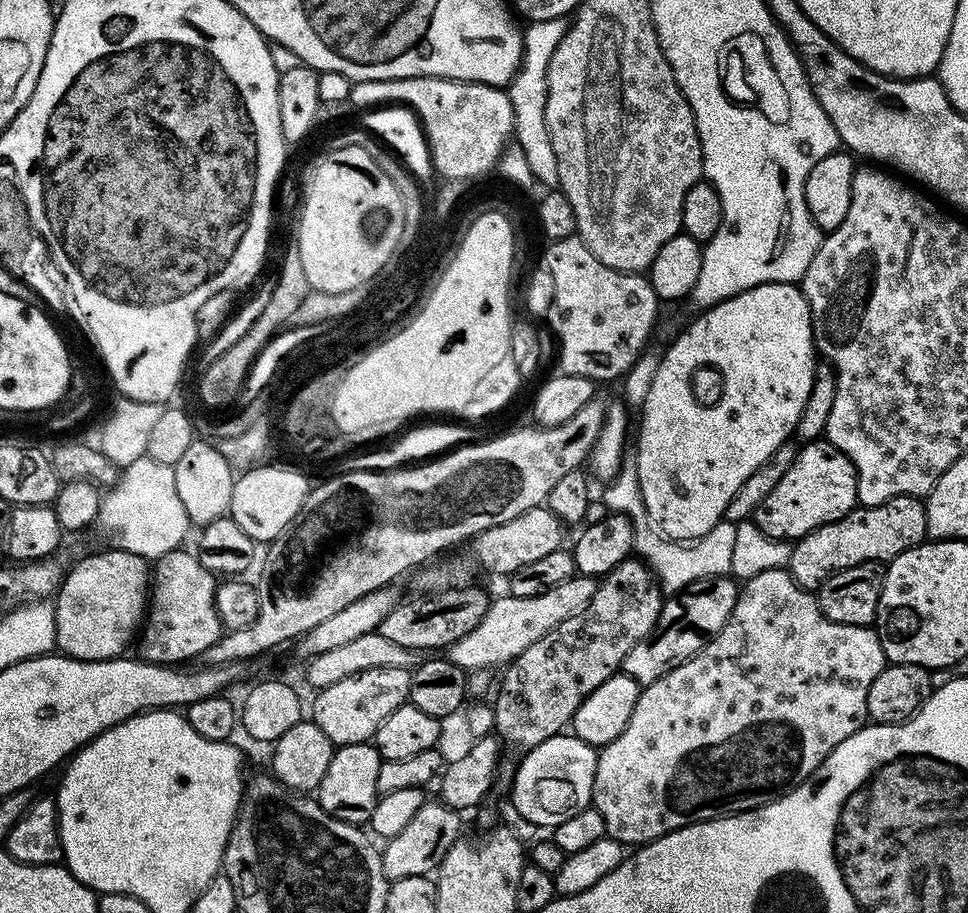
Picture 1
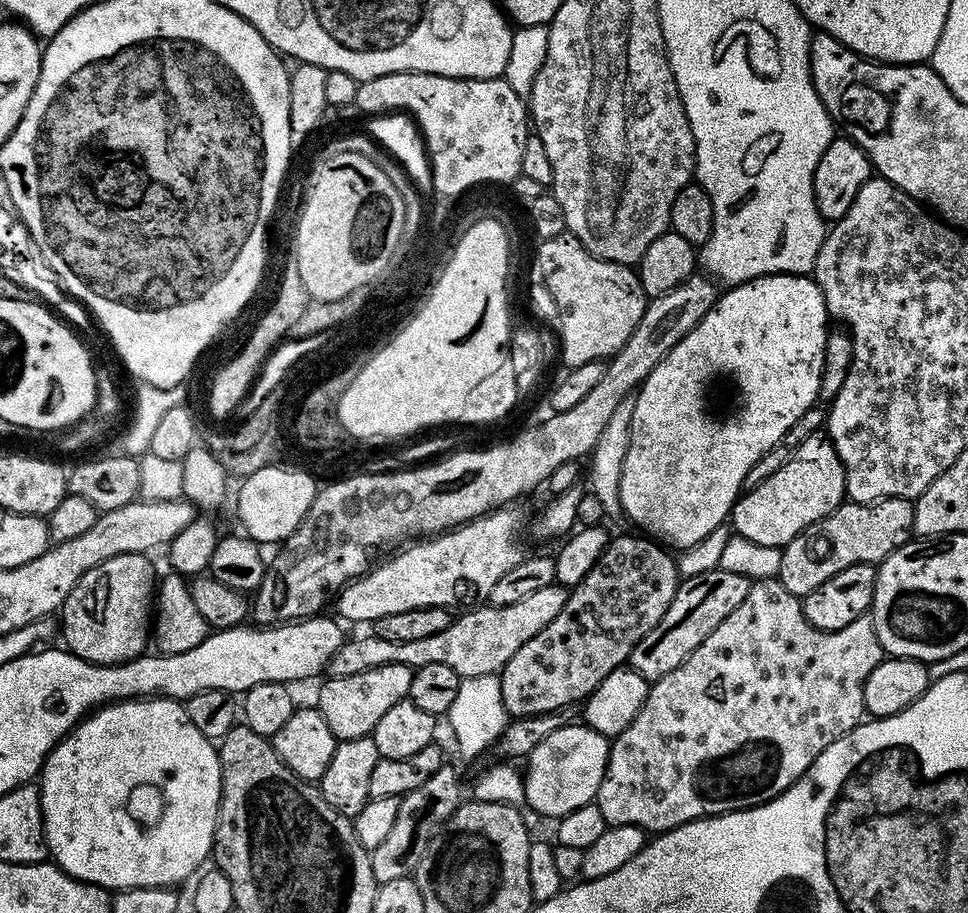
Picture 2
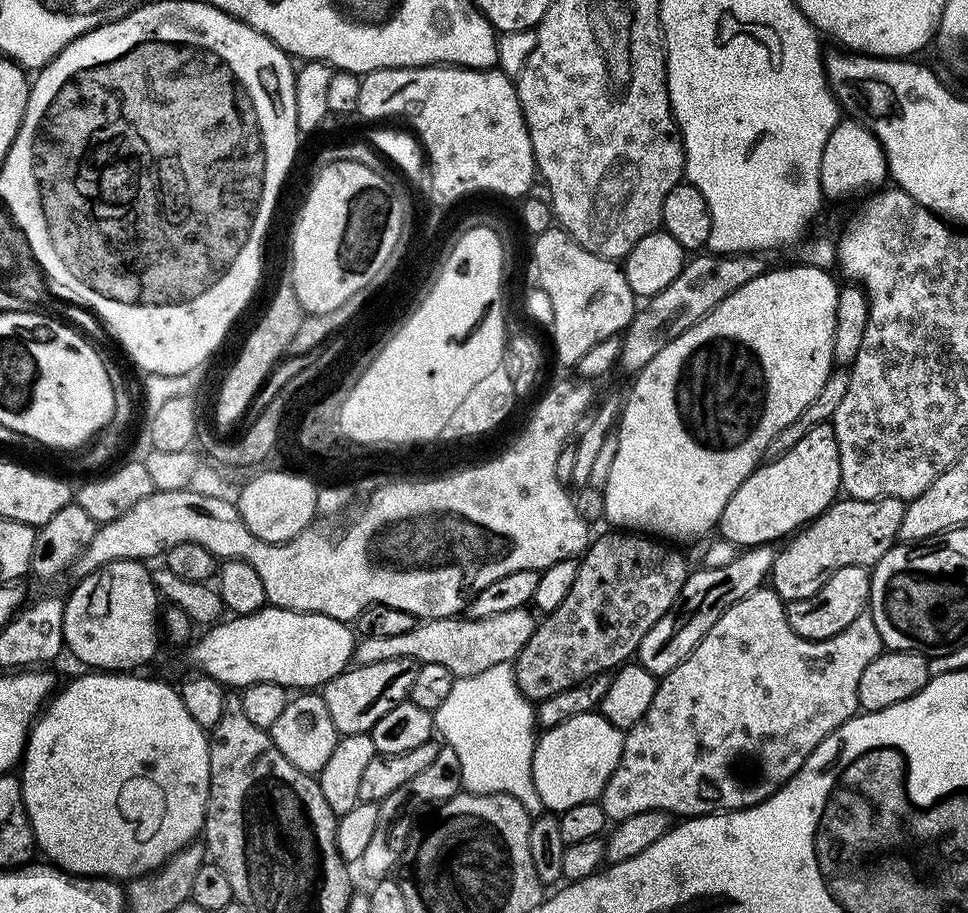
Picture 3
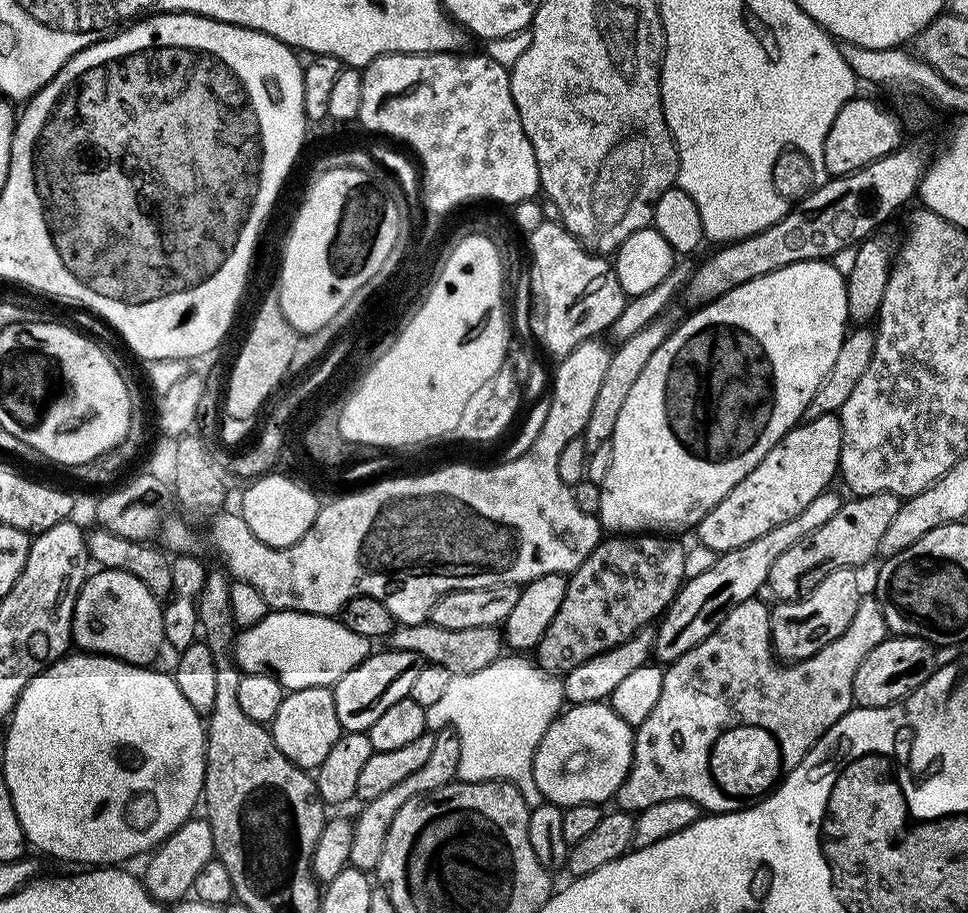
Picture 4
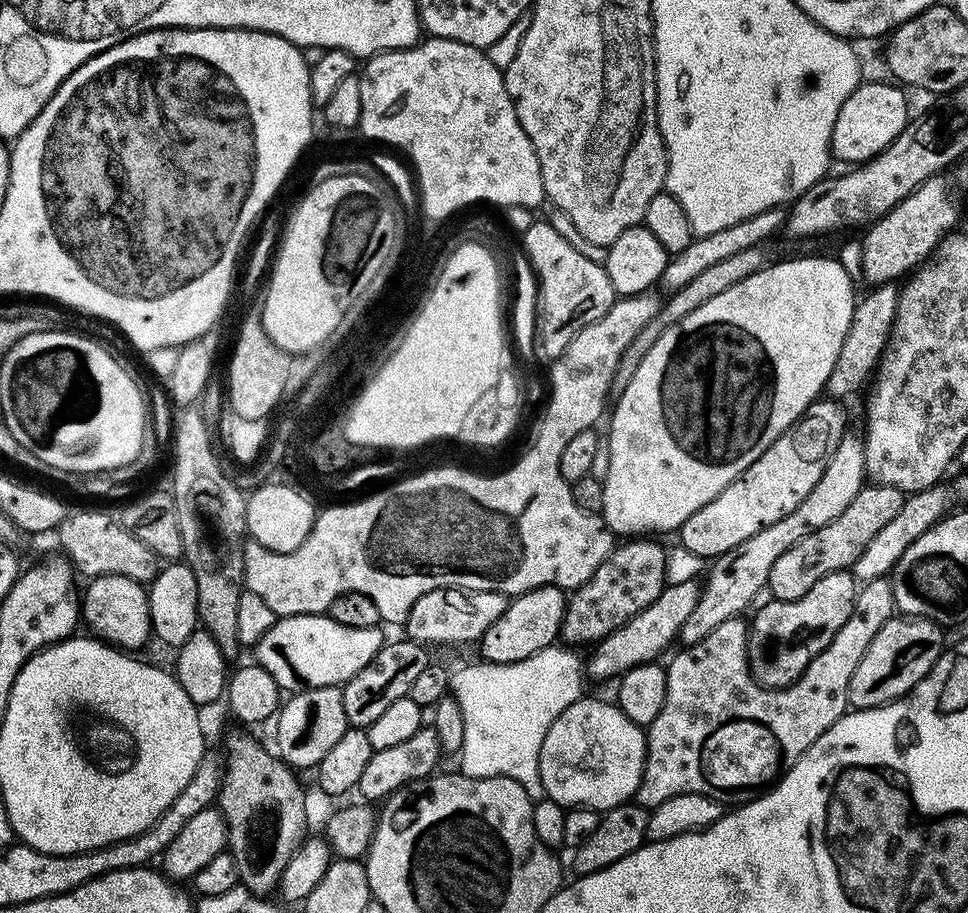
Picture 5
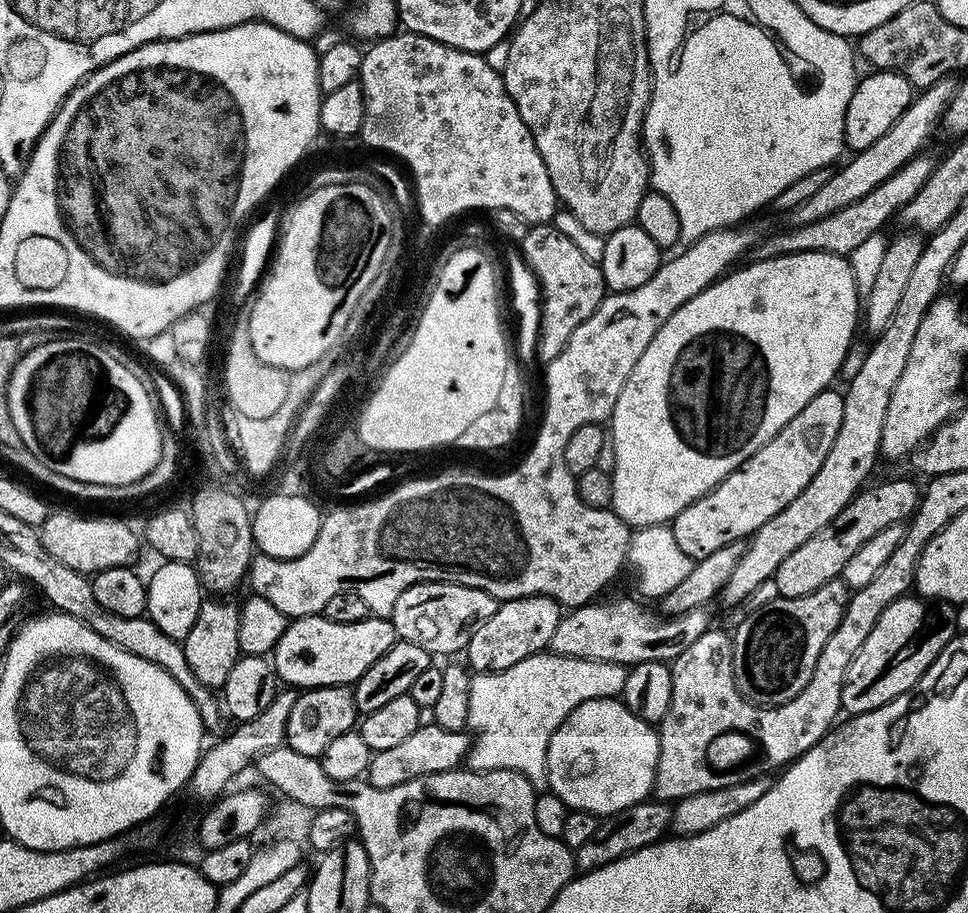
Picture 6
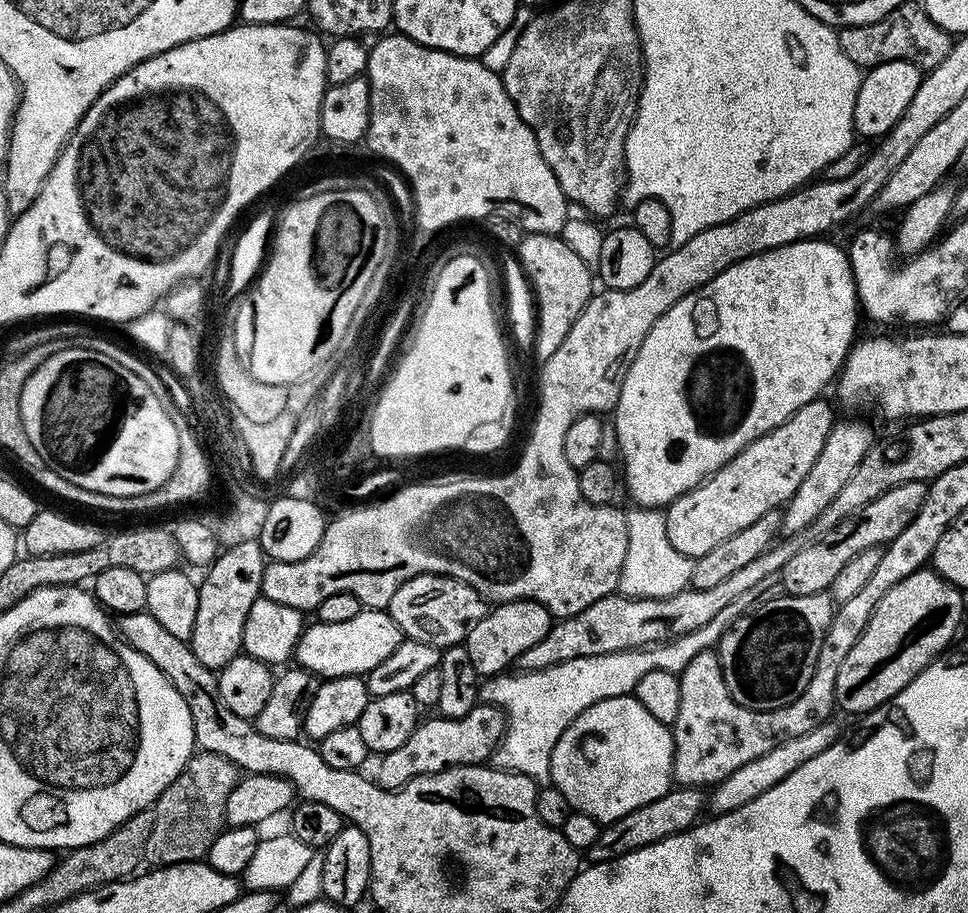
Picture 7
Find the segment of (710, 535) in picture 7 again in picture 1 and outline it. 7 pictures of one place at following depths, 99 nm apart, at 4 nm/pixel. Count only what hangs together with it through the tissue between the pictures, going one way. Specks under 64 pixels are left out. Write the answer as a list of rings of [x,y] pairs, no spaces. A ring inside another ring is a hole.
[[[821,438],[805,443],[797,451],[790,470],[786,470],[766,502],[758,506],[754,521],[770,539],[795,542],[818,526],[838,522],[838,518],[850,514],[857,504],[856,471],[850,458],[828,439]]]

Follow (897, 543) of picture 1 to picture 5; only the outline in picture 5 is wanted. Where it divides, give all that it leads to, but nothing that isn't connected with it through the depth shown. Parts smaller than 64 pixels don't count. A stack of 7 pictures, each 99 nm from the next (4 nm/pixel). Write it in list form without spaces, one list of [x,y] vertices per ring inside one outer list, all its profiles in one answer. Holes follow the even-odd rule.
[[[865,483],[864,488],[858,490],[854,502],[850,502],[850,506],[846,506],[846,510],[842,510],[834,522],[822,526],[822,530],[814,530],[814,534],[806,534],[798,546],[790,546],[790,550],[786,550],[786,554],[774,562],[767,586],[771,599],[794,602],[805,596],[810,586],[818,582],[818,578],[826,578],[826,574],[831,572],[851,569],[858,554],[862,554],[866,545],[898,515],[898,510],[902,510],[905,495],[894,486]]]

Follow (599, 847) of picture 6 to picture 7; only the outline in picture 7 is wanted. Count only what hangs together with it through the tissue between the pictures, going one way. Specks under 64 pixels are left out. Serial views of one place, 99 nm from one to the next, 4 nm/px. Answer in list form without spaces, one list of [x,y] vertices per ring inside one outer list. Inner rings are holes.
[[[673,787],[662,798],[618,818],[612,824],[603,825],[597,840],[594,841],[594,846],[586,850],[587,859],[593,864],[616,860],[619,856],[638,850],[642,846],[650,846],[662,838],[670,838],[679,832],[687,832],[701,819],[700,811],[703,808],[706,808],[706,796],[701,789]]]

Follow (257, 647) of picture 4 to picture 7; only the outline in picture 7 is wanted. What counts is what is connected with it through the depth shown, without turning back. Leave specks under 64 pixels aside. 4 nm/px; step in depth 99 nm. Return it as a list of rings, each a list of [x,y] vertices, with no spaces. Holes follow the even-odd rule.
[[[361,610],[357,616],[350,618],[350,622],[330,622],[321,624],[312,622],[305,627],[303,634],[294,653],[294,660],[299,667],[307,672],[316,673],[320,678],[331,678],[333,676],[364,676],[378,662],[385,660],[399,646],[402,639],[400,627],[394,622],[394,618],[389,616],[384,610]]]

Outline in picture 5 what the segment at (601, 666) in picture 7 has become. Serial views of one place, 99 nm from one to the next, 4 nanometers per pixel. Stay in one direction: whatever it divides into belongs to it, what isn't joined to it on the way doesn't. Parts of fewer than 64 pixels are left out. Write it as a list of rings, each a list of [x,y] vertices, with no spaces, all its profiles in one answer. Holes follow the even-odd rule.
[[[553,646],[522,658],[522,662],[509,664],[468,664],[465,668],[453,671],[450,676],[450,692],[462,706],[462,718],[466,722],[466,738],[458,753],[459,771],[465,776],[509,776],[526,790],[532,801],[545,799],[542,778],[540,777],[540,751],[546,738],[546,730],[561,716],[574,701],[585,695],[586,668],[575,656],[575,651],[564,646]]]

